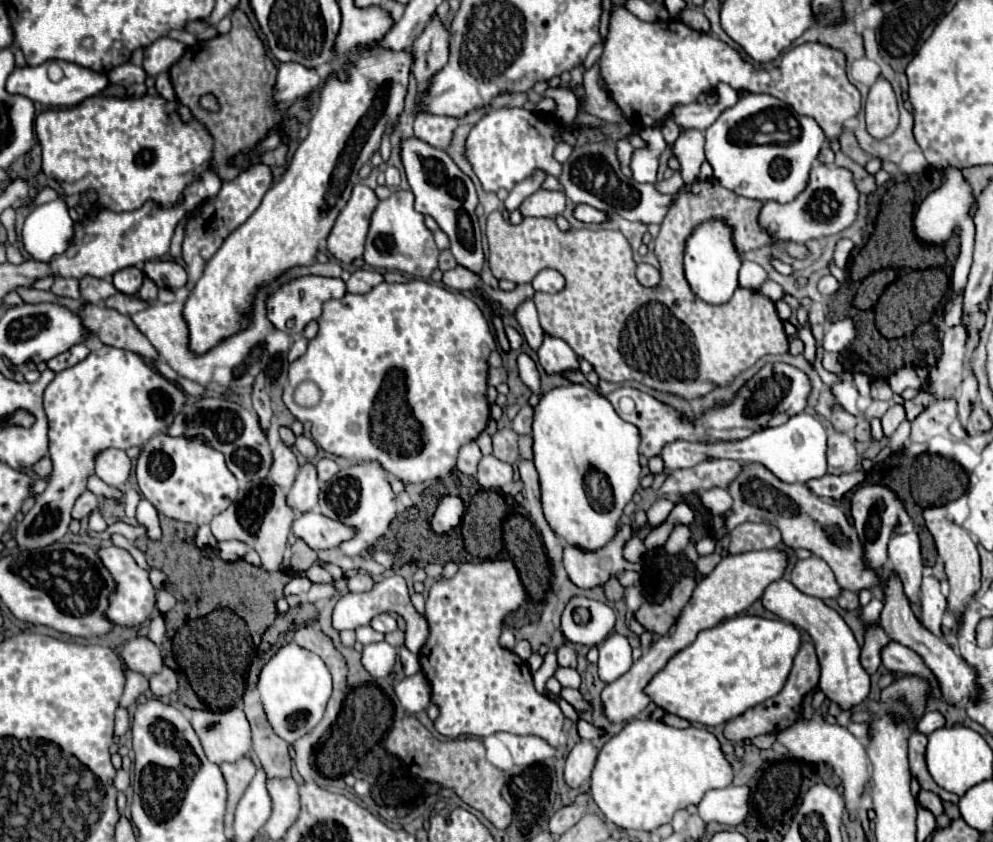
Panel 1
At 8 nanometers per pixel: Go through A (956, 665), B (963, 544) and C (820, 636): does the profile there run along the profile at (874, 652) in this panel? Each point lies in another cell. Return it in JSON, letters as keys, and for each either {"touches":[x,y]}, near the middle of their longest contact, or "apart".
{"A":{"touches":[884,631]},"B":"apart","C":{"touches":[861,664]}}

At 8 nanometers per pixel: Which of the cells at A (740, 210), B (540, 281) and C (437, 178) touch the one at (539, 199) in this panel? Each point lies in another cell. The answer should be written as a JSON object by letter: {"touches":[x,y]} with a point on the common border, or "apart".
{"A":{"touches":[539,217]},"B":"apart","C":"apart"}

